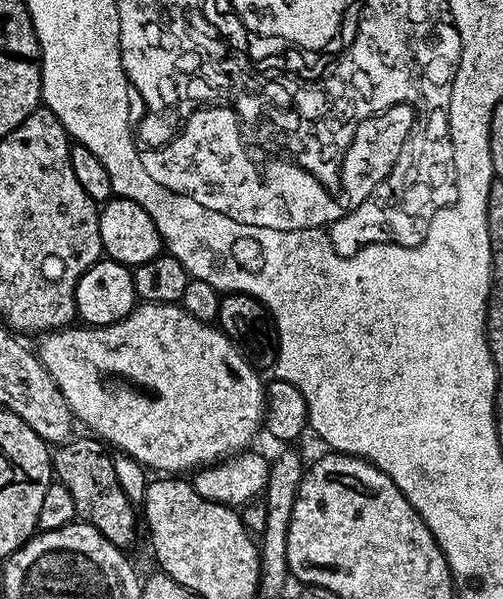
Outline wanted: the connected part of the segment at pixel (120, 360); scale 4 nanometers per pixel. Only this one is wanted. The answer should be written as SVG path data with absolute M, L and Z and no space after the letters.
M141 303L139 306L132 311L124 320L119 320L118 322L114 322L110 326L102 326L101 328L93 328L91 326L79 326L80 328L76 328L77 326L69 326L66 328L61 328L55 332L45 332L43 335L39 337L40 340L37 344L34 344L34 351L36 353L36 357L42 362L42 366L44 369L50 374L50 378L54 378L54 382L58 386L60 390L62 390L62 396L66 398L66 402L70 406L70 410L72 411L73 417L77 421L80 420L85 424L86 427L89 428L89 433L95 434L105 445L111 446L117 453L124 453L129 455L130 458L136 459L140 464L144 466L144 468L148 470L153 470L153 468L157 468L157 473L160 474L188 474L193 470L199 470L209 464L217 463L221 460L228 459L229 456L235 456L237 452L245 451L249 447L249 444L258 433L261 431L263 422L264 422L264 390L266 387L265 381L262 379L260 381L261 373L257 371L257 369L253 368L252 363L250 363L244 355L238 350L238 346L233 340L229 338L225 332L220 331L219 327L215 323L199 320L198 318L194 318L194 314L190 314L186 309L184 309L180 304L145 304Z

